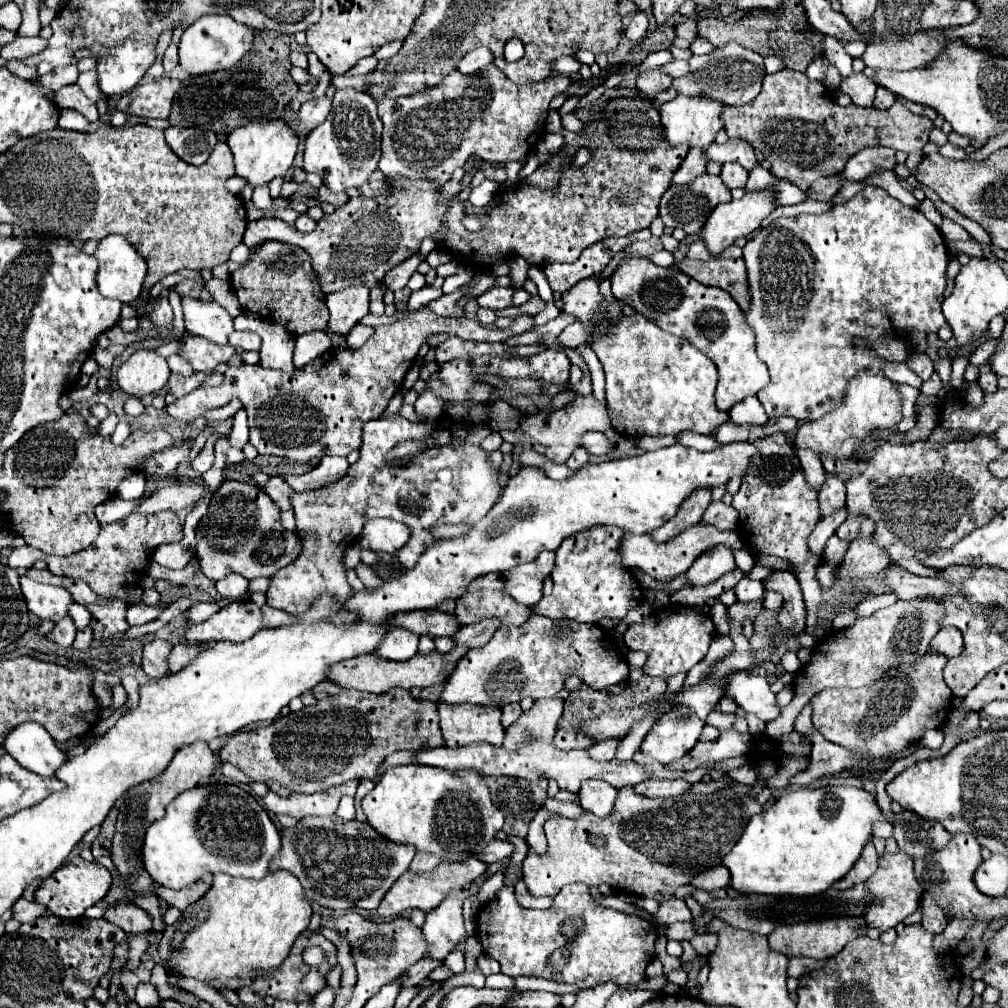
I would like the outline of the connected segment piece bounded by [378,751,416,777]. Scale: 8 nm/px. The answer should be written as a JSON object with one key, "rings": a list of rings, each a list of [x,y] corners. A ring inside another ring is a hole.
{"rings":[[[399,751],[386,757],[384,762],[379,766],[378,773],[381,777],[390,767],[398,765],[411,764],[416,759],[416,753],[409,751]]]}

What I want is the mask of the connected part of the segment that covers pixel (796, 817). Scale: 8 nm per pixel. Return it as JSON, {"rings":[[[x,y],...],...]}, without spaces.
{"rings":[[[832,785],[820,789],[786,791],[772,807],[750,819],[740,841],[726,855],[726,859],[722,859],[722,865],[728,867],[732,875],[730,887],[740,893],[756,895],[820,895],[854,867],[866,841],[872,837],[872,825],[882,819],[884,815],[872,793],[860,787]]]}

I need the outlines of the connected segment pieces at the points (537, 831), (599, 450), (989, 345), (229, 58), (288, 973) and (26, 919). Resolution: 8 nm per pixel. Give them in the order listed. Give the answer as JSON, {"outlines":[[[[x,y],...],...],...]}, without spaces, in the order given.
{"outlines":[[[[538,811],[534,815],[534,819],[530,821],[530,831],[526,835],[526,841],[530,845],[530,851],[536,853],[536,855],[544,855],[546,853],[546,837],[544,837],[544,821],[548,817],[554,817],[550,815],[550,811]]],[[[598,431],[586,433],[582,437],[582,447],[586,447],[588,453],[592,453],[592,455],[606,455],[606,453],[612,451],[612,447],[608,443],[608,437],[604,433],[598,433]]],[[[990,339],[980,344],[977,349],[970,355],[969,363],[975,366],[983,365],[992,356],[992,353],[994,353],[996,345],[996,339]]],[[[204,15],[194,21],[182,35],[180,41],[180,65],[192,75],[214,73],[222,69],[230,69],[252,49],[254,29],[244,23],[234,21],[230,15]]],[[[314,933],[314,935],[300,935],[298,939],[296,939],[296,943],[294,943],[294,947],[292,947],[292,951],[290,951],[290,955],[286,957],[286,961],[280,965],[280,969],[276,971],[276,975],[274,975],[274,971],[268,971],[268,973],[264,973],[264,977],[258,977],[254,983],[252,983],[252,987],[250,989],[240,989],[238,991],[238,997],[242,999],[242,1003],[244,1005],[254,1005],[258,999],[264,999],[266,995],[270,995],[270,997],[274,997],[274,999],[286,999],[286,1001],[296,1001],[296,1003],[302,1003],[302,1001],[308,1001],[310,997],[314,997],[312,993],[306,993],[306,991],[302,991],[298,985],[300,985],[300,981],[308,975],[308,971],[310,971],[310,967],[302,961],[302,951],[308,947],[308,945],[322,945],[322,949],[324,949],[324,953],[326,953],[326,963],[322,963],[320,967],[318,967],[318,973],[322,975],[322,977],[326,977],[326,973],[330,971],[330,969],[336,969],[338,967],[338,959],[336,959],[336,947],[334,947],[334,943],[330,943],[326,937],[322,937],[322,935],[318,935],[318,933]]],[[[24,897],[18,899],[18,903],[14,903],[14,919],[18,923],[32,923],[34,919],[38,919],[40,915],[44,915],[44,907],[38,905],[36,901],[28,901]]]]}

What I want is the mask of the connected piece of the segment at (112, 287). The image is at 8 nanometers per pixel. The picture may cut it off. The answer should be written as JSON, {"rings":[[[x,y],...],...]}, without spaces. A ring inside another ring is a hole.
{"rings":[[[108,235],[98,241],[98,247],[94,251],[94,257],[98,259],[98,291],[108,299],[118,299],[122,303],[132,303],[142,289],[144,277],[146,277],[146,261],[138,255],[130,243],[120,235]]]}

